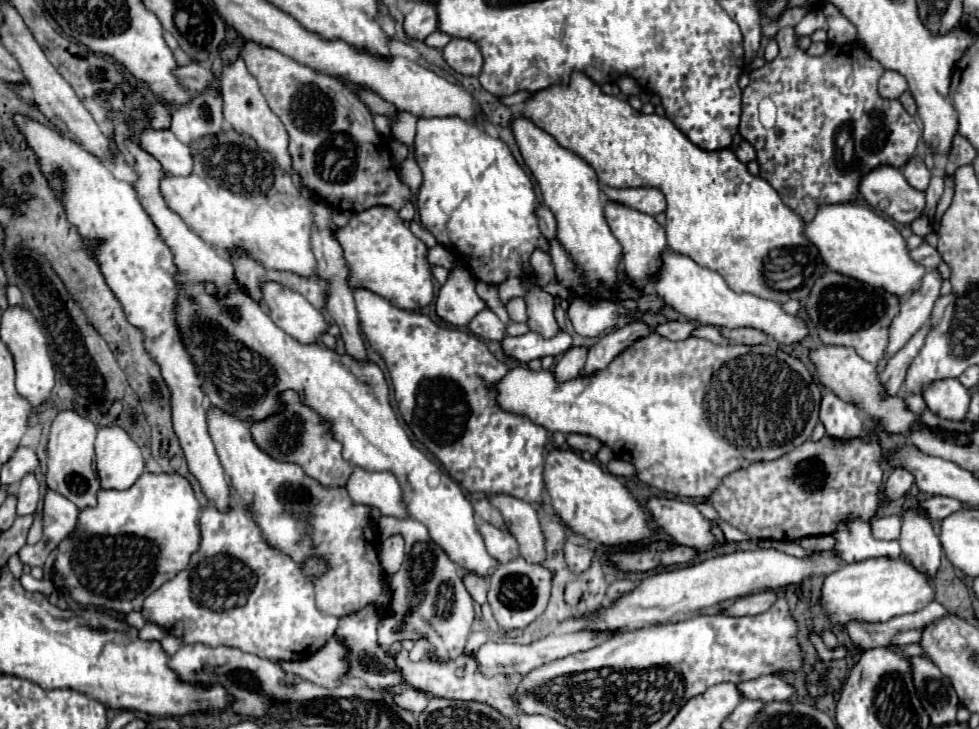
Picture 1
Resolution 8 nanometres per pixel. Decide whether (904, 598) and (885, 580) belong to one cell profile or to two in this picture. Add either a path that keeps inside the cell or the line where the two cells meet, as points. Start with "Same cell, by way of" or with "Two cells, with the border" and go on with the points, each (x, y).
Same cell, by way of (894, 588)

